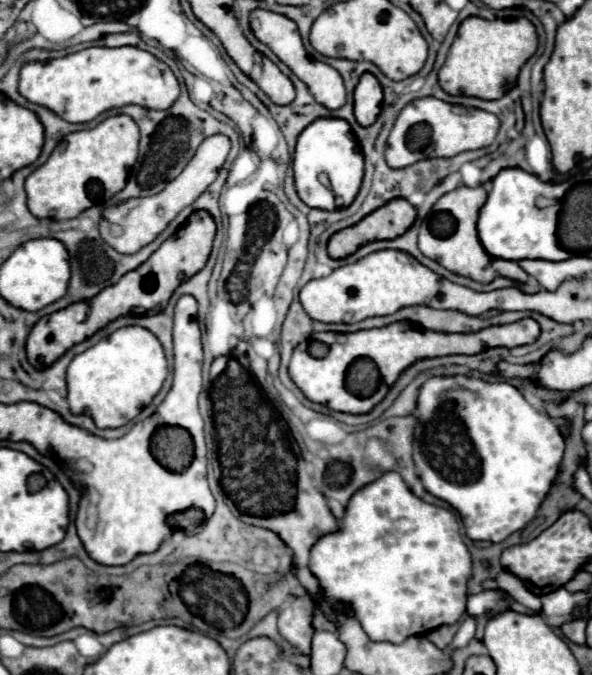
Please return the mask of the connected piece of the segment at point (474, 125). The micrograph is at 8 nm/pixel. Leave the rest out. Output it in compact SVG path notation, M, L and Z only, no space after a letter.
M438 98L412 100L396 118L388 136L386 164L390 168L406 168L426 158L452 158L456 154L486 148L498 134L498 118L486 110L466 108L442 102Z

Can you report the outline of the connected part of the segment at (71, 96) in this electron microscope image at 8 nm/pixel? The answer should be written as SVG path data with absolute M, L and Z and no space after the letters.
M92 46L46 64L26 64L20 70L18 90L28 102L40 104L72 124L90 122L98 114L126 104L138 104L150 110L168 110L180 94L180 86L172 70L150 52L134 46Z

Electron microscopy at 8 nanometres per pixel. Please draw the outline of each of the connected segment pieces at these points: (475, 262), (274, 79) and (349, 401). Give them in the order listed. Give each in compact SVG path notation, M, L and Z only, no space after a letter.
M458 186L456 190L444 194L432 206L432 212L428 214L428 218L420 226L420 234L418 234L420 252L424 256L436 260L446 270L466 276L470 280L476 280L480 284L490 284L494 280L494 274L526 284L528 274L518 266L518 262L490 258L486 254L486 250L482 248L478 234L476 234L476 220L478 220L478 212L484 206L484 202L486 202L486 190L482 186L480 188Z
M268 58L262 62L262 78L258 80L258 86L278 106L288 106L294 100L292 82Z
M524 318L504 326L492 326L472 334L440 334L432 330L420 330L408 322L396 322L384 328L360 330L352 334L334 334L328 338L328 356L312 358L306 350L306 342L298 344L288 372L292 382L312 402L326 404L330 410L348 414L368 414L378 402L384 400L392 384L400 374L424 358L452 356L452 354L478 354L486 348L516 348L536 342L540 326L532 318Z

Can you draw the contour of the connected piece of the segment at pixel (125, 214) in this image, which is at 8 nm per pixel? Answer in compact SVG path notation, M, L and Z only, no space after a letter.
M222 134L210 136L198 146L194 158L186 164L182 174L178 178L174 178L162 192L148 196L148 198L130 198L130 200L126 200L118 206L106 208L104 214L102 214L104 220L110 222L110 224L118 224L122 228L122 234L110 236L110 238L104 238L104 240L120 254L136 254L138 250L142 250L176 218L176 214L182 208L190 206L216 180L218 170L222 168L224 160L228 156L228 150L230 150L230 140L226 136L222 136Z

